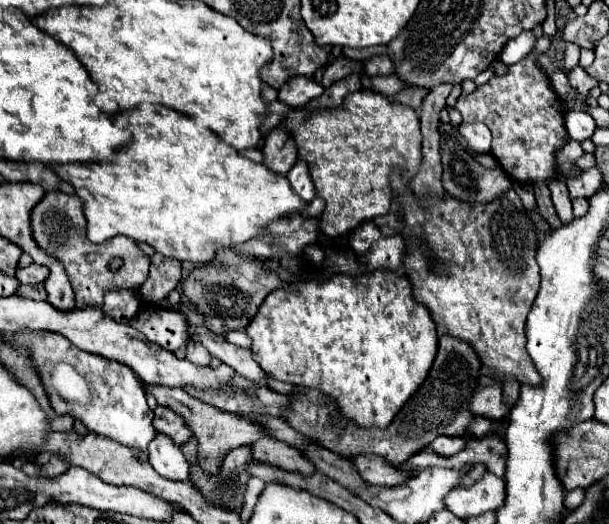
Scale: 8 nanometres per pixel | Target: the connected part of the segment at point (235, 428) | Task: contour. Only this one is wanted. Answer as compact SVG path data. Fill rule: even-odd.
M142 384L142 388L146 392L150 392L158 400L160 406L168 406L186 418L186 422L190 424L190 428L194 430L194 434L198 438L198 460L202 460L202 468L206 468L206 472L214 472L214 468L218 468L218 464L222 464L222 456L226 456L226 452L230 452L230 448L252 444L254 440L258 440L266 434L254 422L248 422L240 416L232 416L228 412L220 412L218 408L188 396L182 388L176 388L176 390L172 390L172 388L150 388L148 384Z

